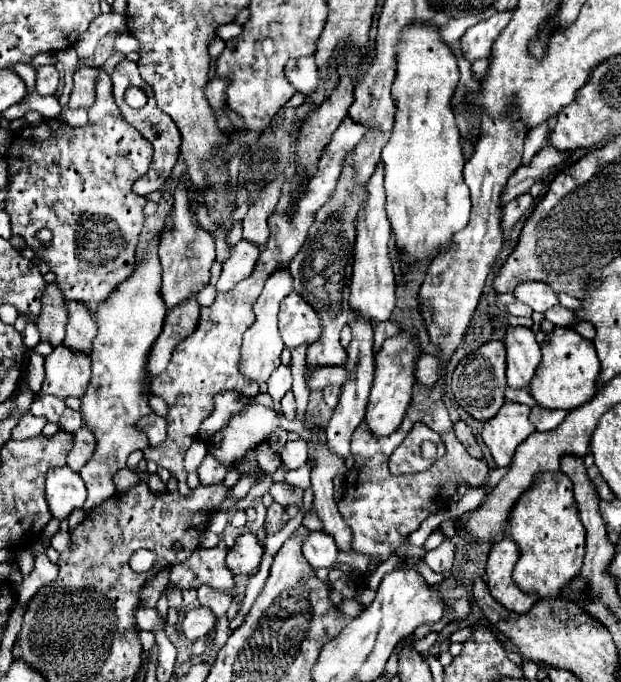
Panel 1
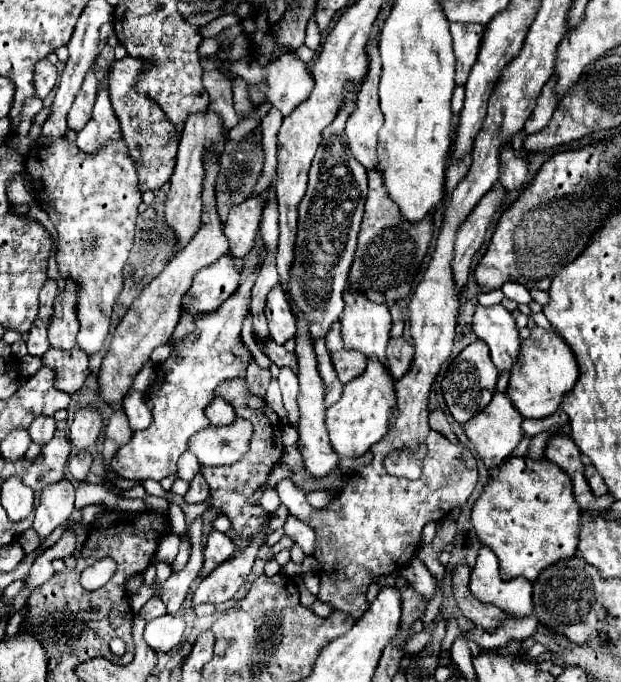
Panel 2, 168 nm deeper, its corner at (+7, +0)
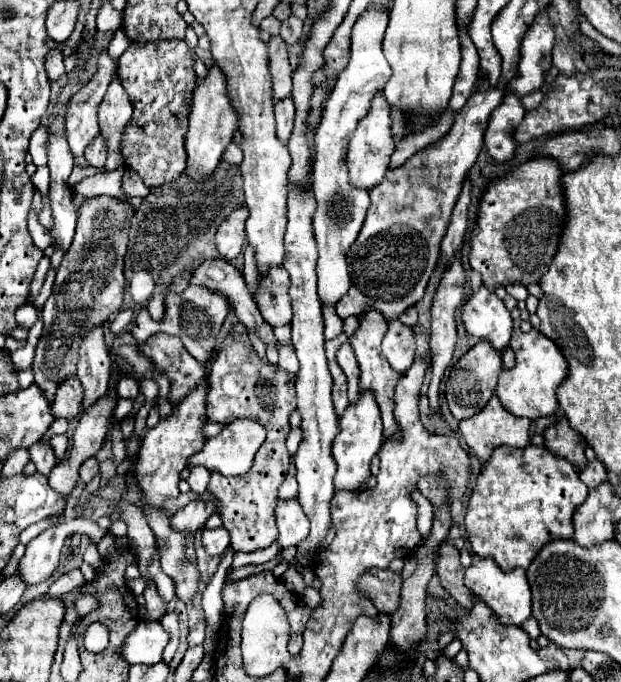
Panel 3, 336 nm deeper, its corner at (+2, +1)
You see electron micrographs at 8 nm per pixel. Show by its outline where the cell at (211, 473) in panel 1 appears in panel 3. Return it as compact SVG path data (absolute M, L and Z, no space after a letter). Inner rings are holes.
M192 500L190 504L186 504L182 510L178 510L172 516L172 530L178 532L198 532L200 528L204 528L204 522L210 518L210 514L214 514L214 504L212 502L204 502L204 500Z

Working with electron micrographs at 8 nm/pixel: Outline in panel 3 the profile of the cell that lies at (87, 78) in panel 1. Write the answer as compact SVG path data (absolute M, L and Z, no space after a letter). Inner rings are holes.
M106 50L100 52L96 66L96 74L70 98L70 110L66 110L66 140L74 156L82 156L86 146L98 136L98 106L116 72L114 60Z

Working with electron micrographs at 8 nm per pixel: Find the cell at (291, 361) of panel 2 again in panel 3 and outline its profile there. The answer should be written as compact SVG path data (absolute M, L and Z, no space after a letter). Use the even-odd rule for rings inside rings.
M218 258L218 260L206 260L204 264L200 264L192 276L190 276L190 284L196 284L196 286L204 286L212 292L218 292L220 296L224 296L230 304L230 308L234 310L234 314L238 316L238 320L254 330L260 340L264 344L270 344L270 342L278 342L272 334L272 328L270 324L266 324L264 320L256 318L258 314L258 308L256 308L256 302L242 278L242 274L226 260Z

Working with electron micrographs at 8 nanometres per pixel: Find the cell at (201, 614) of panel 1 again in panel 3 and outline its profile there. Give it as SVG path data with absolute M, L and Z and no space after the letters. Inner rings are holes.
M140 620L138 626L128 634L118 652L128 664L150 666L162 660L162 650L166 644L168 644L168 634L160 626L160 622Z

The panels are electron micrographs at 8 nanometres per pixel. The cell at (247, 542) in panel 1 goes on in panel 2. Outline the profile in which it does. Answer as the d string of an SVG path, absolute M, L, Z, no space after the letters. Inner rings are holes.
M211 531L211 535L207 537L207 547L205 547L205 563L203 569L199 573L199 577L207 577L211 575L219 565L223 565L227 559L233 557L235 553L235 541L221 533L221 531Z

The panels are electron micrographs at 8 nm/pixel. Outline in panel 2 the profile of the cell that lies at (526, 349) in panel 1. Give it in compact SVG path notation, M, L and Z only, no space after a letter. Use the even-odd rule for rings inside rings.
M477 305L473 315L473 333L491 349L491 359L499 373L511 371L519 359L521 337L515 319L503 305Z

